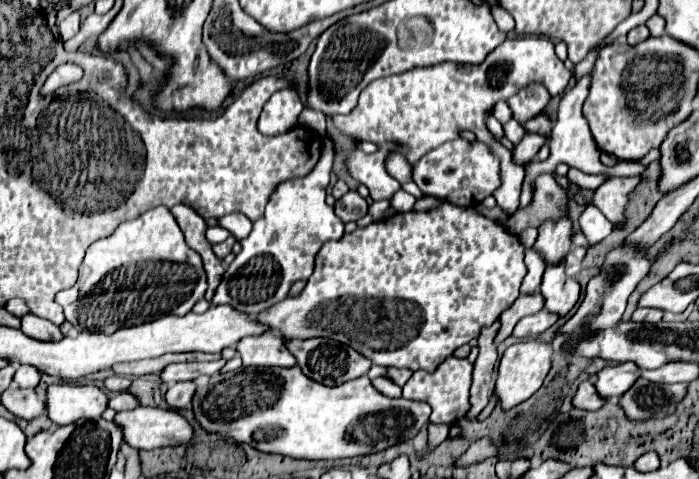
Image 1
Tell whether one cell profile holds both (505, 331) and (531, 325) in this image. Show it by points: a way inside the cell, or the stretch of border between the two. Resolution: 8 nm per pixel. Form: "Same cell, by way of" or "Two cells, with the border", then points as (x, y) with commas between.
Two cells, with the border (512, 335), (516, 324), (522, 318), (537, 314), (540, 310), (544, 309)

